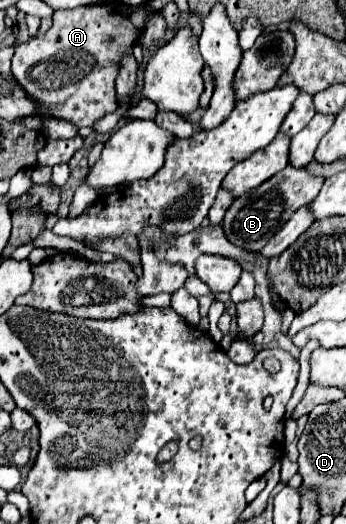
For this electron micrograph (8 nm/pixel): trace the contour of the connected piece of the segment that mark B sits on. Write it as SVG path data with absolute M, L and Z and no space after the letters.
M288 165L284 171L276 173L272 179L264 181L260 187L234 199L234 203L228 207L224 221L222 221L226 239L232 245L242 247L246 251L260 251L260 247L264 247L268 239L276 231L280 231L280 227L292 217L294 211L312 203L322 183L324 183L322 177L312 177L306 169L294 169L292 165Z

